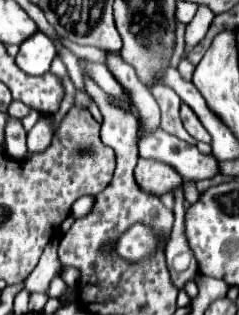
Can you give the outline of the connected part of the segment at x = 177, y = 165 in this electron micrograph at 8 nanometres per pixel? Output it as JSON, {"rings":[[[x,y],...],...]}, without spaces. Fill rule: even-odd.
{"rings":[[[162,130],[150,134],[150,138],[142,138],[140,156],[172,166],[182,176],[184,184],[218,174],[218,160],[214,156],[204,156],[198,148],[188,146]]]}

